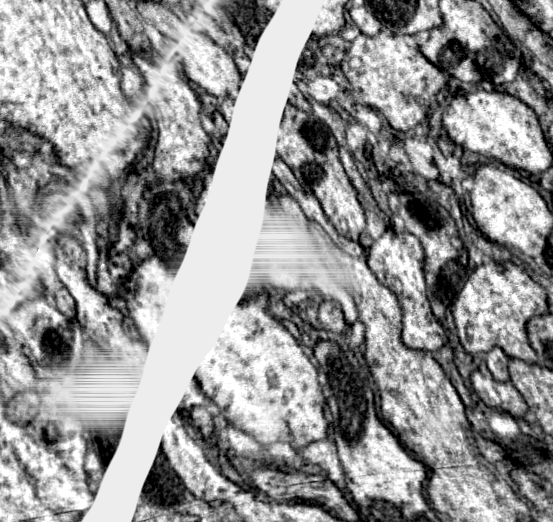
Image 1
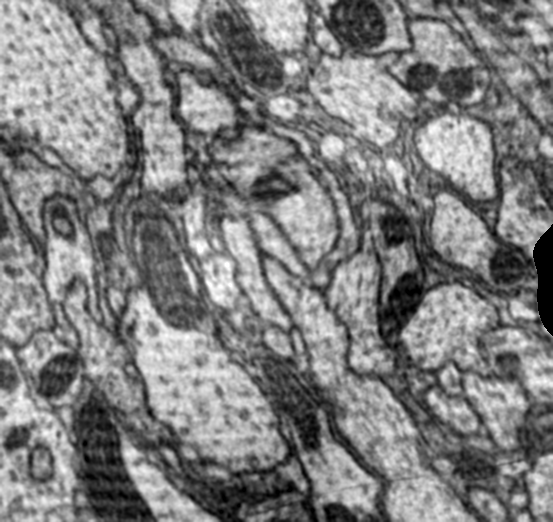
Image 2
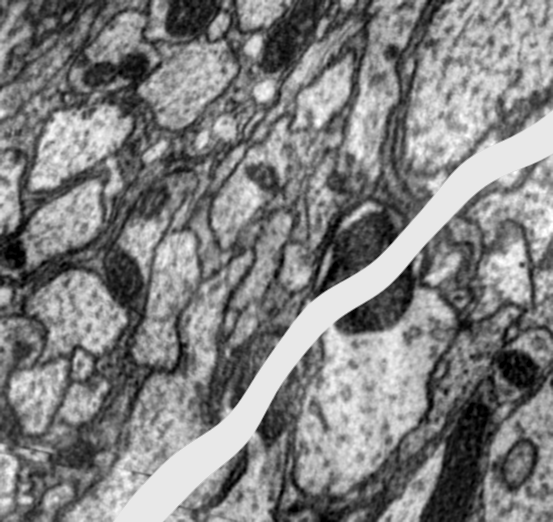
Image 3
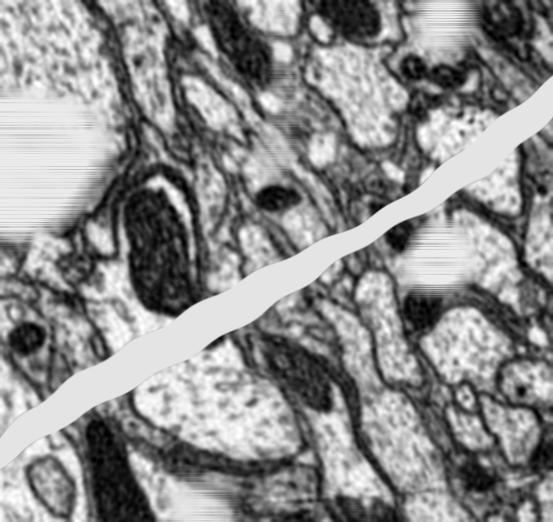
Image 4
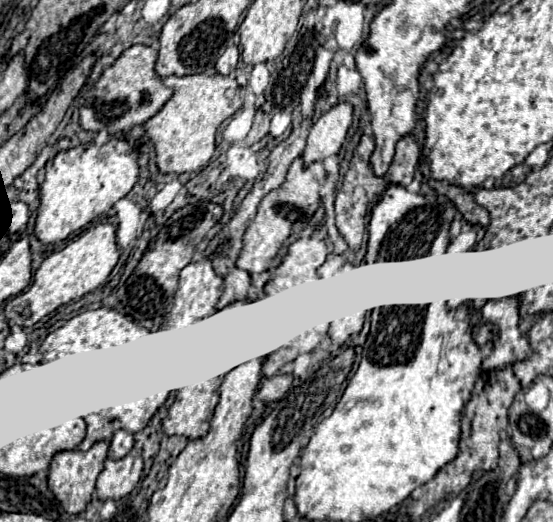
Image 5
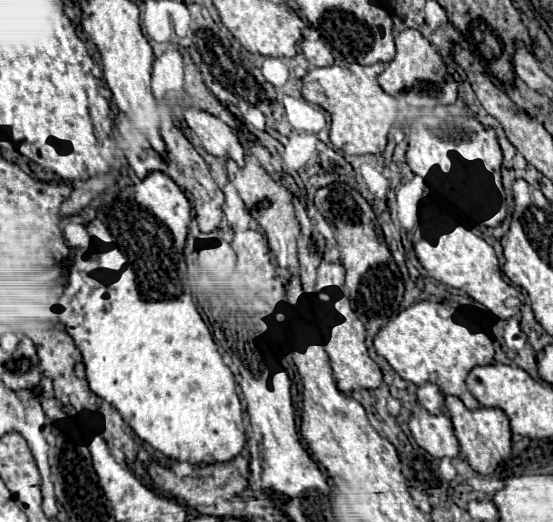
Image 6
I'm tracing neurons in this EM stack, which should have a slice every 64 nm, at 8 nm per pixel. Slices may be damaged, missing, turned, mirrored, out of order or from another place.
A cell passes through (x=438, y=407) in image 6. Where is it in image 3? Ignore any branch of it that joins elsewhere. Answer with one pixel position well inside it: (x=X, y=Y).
(x=82, y=365)

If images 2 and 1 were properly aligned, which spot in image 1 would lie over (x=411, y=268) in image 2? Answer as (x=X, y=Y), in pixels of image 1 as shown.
(x=455, y=246)

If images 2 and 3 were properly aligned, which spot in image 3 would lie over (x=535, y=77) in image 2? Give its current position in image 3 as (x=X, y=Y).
(x=23, y=72)

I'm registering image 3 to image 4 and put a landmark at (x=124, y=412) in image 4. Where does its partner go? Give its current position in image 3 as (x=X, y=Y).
(x=443, y=404)

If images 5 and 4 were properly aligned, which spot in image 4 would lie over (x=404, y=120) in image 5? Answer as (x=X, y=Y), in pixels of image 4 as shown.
(x=140, y=87)

